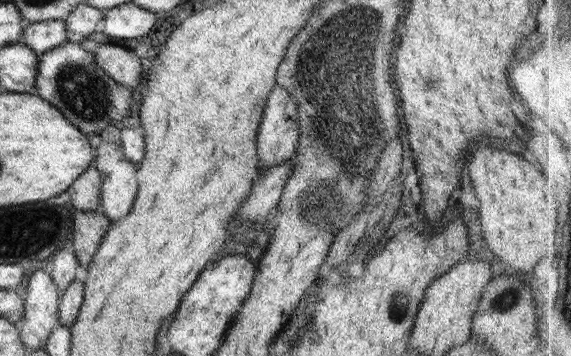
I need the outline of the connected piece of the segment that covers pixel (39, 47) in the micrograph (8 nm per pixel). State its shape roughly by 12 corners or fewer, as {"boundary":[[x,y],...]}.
{"boundary":[[64,20],[28,23],[23,43],[35,53],[65,44]]}

